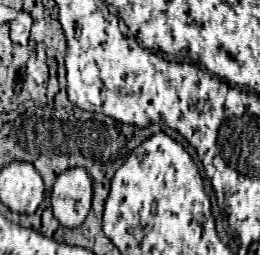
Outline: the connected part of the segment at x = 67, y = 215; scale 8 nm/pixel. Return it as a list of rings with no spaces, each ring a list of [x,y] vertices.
[[[72,167],[58,175],[52,189],[52,209],[62,227],[78,227],[92,205],[92,179],[82,167]]]

